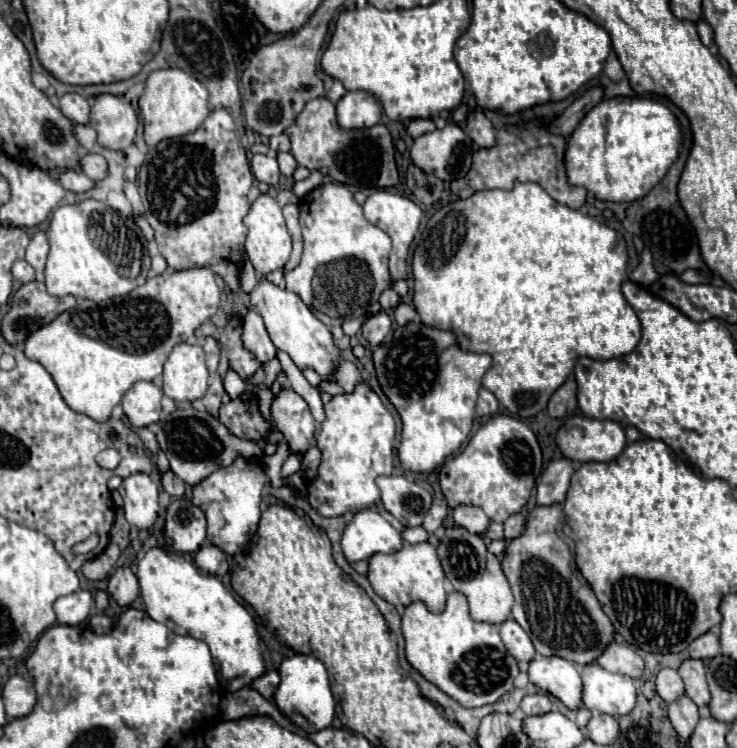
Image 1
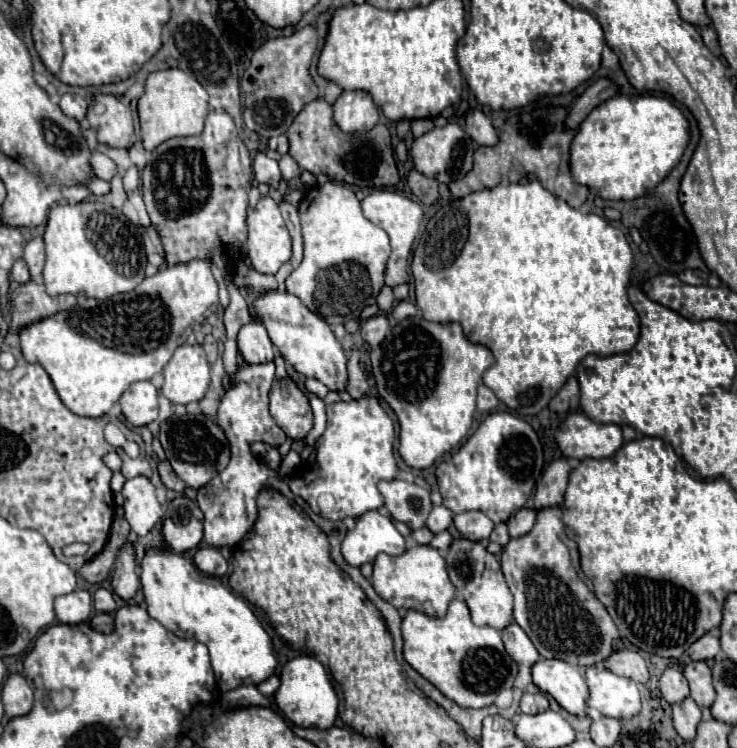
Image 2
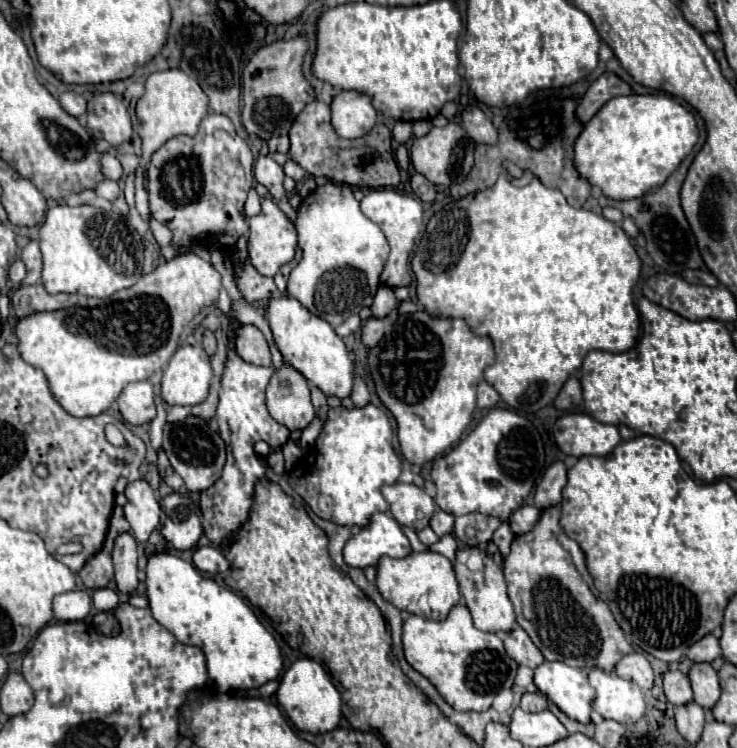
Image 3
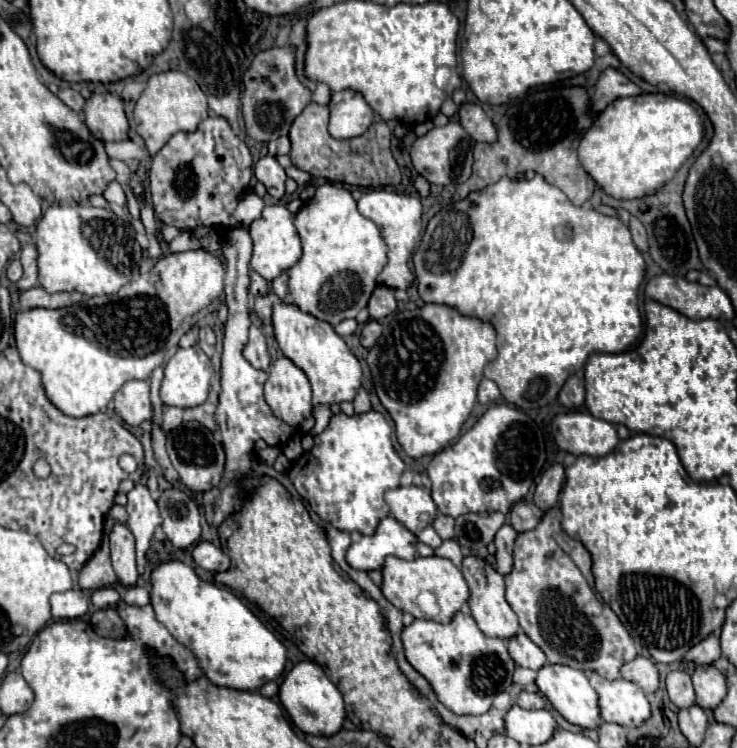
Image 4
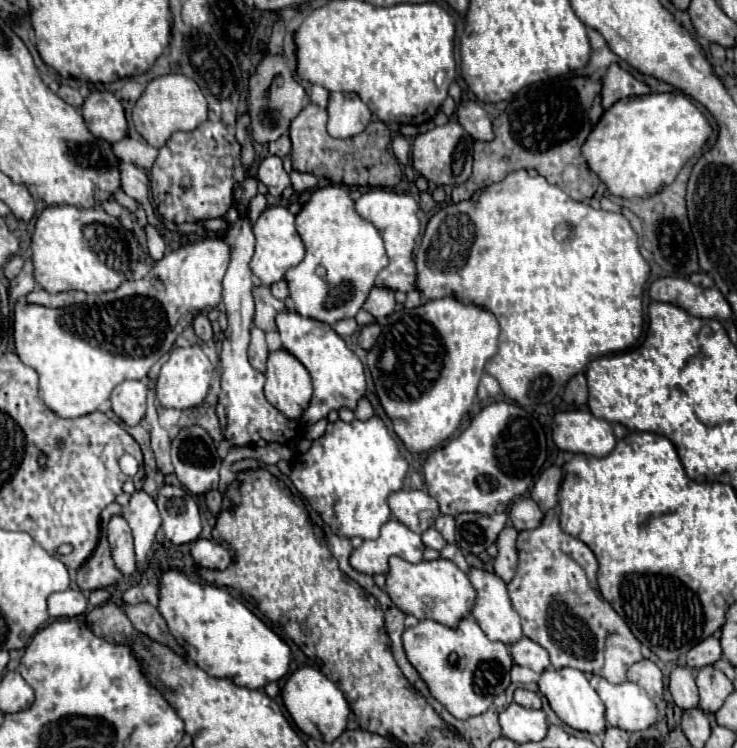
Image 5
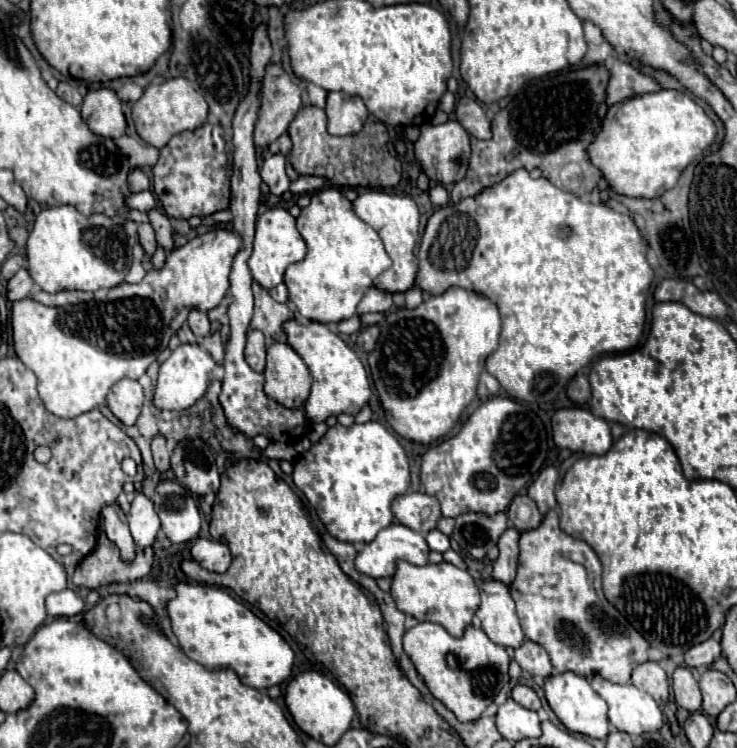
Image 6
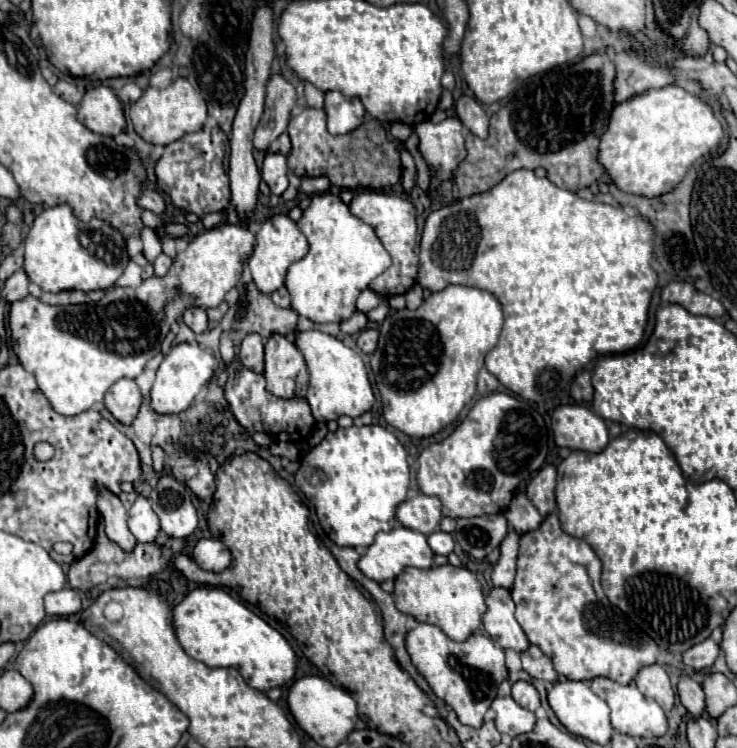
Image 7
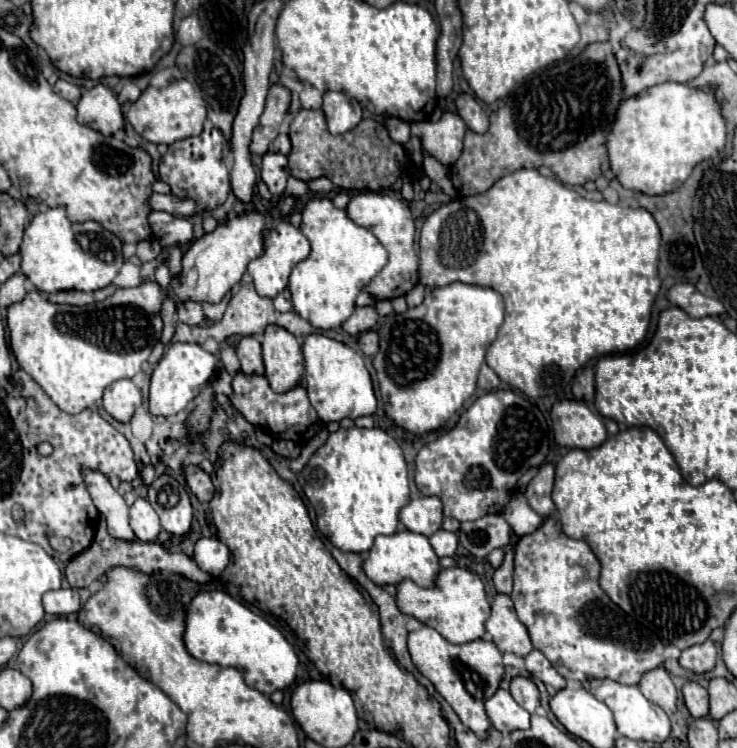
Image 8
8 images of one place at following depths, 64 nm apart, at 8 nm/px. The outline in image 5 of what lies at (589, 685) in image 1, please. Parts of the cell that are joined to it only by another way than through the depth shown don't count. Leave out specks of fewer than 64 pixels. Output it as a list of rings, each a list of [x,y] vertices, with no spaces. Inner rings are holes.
[[[592,676],[590,684],[606,706],[606,720],[610,726],[628,732],[640,732],[658,722],[654,702],[640,686],[632,682],[610,684],[602,676]]]

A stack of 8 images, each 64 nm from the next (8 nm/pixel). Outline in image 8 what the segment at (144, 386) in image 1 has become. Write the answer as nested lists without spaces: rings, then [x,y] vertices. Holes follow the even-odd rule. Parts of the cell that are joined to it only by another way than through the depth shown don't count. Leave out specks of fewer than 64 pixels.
[[[116,380],[104,390],[104,410],[118,422],[130,422],[134,410],[142,404],[142,394],[132,380]]]

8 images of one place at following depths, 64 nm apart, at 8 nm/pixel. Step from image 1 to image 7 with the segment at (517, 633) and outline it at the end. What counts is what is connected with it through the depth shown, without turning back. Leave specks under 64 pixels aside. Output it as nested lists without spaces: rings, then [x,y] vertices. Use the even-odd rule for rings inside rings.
[[[530,646],[526,652],[520,654],[520,658],[522,658],[524,670],[526,670],[532,678],[540,678],[540,680],[544,680],[544,682],[548,682],[548,684],[556,684],[556,682],[560,680],[560,676],[558,676],[558,672],[554,670],[552,662],[548,660],[548,656],[546,656],[540,648]]]

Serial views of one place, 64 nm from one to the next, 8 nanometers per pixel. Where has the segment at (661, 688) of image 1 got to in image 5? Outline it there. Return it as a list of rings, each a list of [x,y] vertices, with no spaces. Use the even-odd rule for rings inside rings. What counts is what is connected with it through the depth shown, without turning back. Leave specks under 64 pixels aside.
[[[674,668],[670,674],[670,694],[674,704],[682,710],[698,708],[698,686],[694,680],[694,672],[690,668]]]

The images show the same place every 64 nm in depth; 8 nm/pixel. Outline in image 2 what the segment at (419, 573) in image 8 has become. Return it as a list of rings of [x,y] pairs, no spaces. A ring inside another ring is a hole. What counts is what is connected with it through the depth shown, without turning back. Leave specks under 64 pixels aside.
[[[372,510],[360,516],[356,528],[344,538],[342,556],[348,564],[362,566],[368,562],[372,564],[380,552],[400,556],[406,552],[406,540],[388,516]]]

